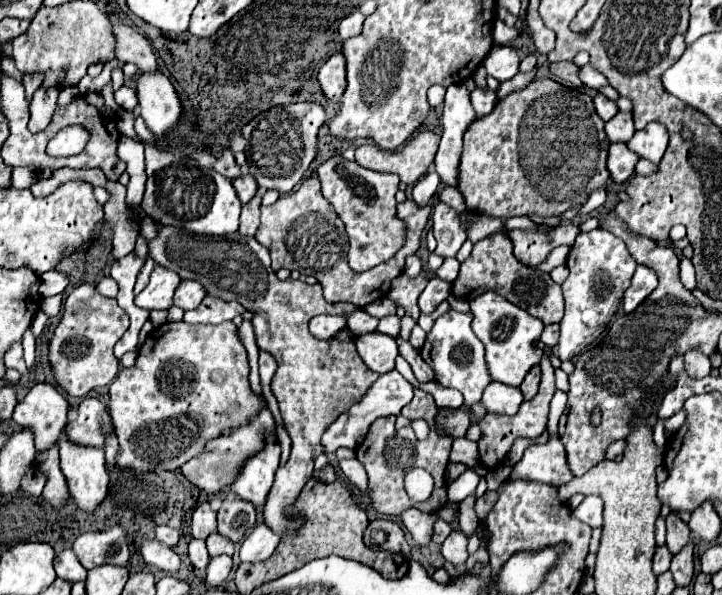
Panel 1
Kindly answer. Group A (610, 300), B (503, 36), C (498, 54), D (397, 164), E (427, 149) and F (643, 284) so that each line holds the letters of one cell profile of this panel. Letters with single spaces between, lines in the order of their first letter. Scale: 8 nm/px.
A
B
C
D E
F

